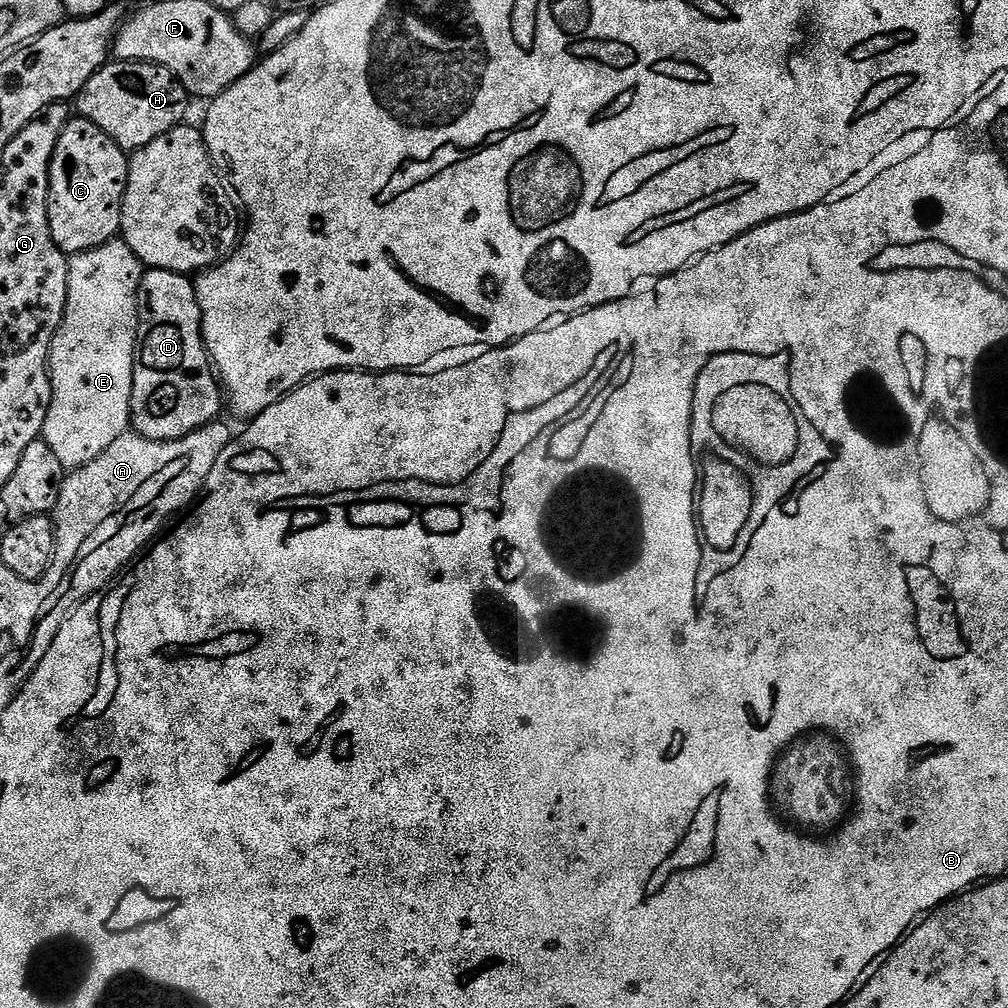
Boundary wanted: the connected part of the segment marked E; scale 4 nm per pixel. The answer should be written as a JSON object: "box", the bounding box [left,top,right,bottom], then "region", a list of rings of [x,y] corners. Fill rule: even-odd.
{"box":[42,238,146,470],"region":[[[117,238],[98,246],[94,250],[77,252],[68,261],[68,297],[66,298],[66,310],[60,323],[60,329],[52,339],[52,352],[48,356],[48,371],[52,374],[52,401],[46,414],[46,422],[42,438],[58,454],[58,462],[62,462],[65,470],[75,470],[94,462],[102,455],[118,438],[122,438],[124,432],[129,431],[132,422],[132,387],[134,386],[134,370],[138,355],[138,333],[140,330],[140,283],[146,269],[140,260],[130,250],[130,246],[122,238]]]}

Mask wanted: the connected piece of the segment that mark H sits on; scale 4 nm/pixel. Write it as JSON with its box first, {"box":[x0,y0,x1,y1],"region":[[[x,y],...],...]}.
{"box":[74,60,190,154],"region":[[[137,60],[109,62],[95,72],[82,86],[74,101],[81,117],[102,130],[125,153],[131,154],[154,142],[170,129],[185,123],[190,97],[168,68],[157,64],[143,64]]]}

